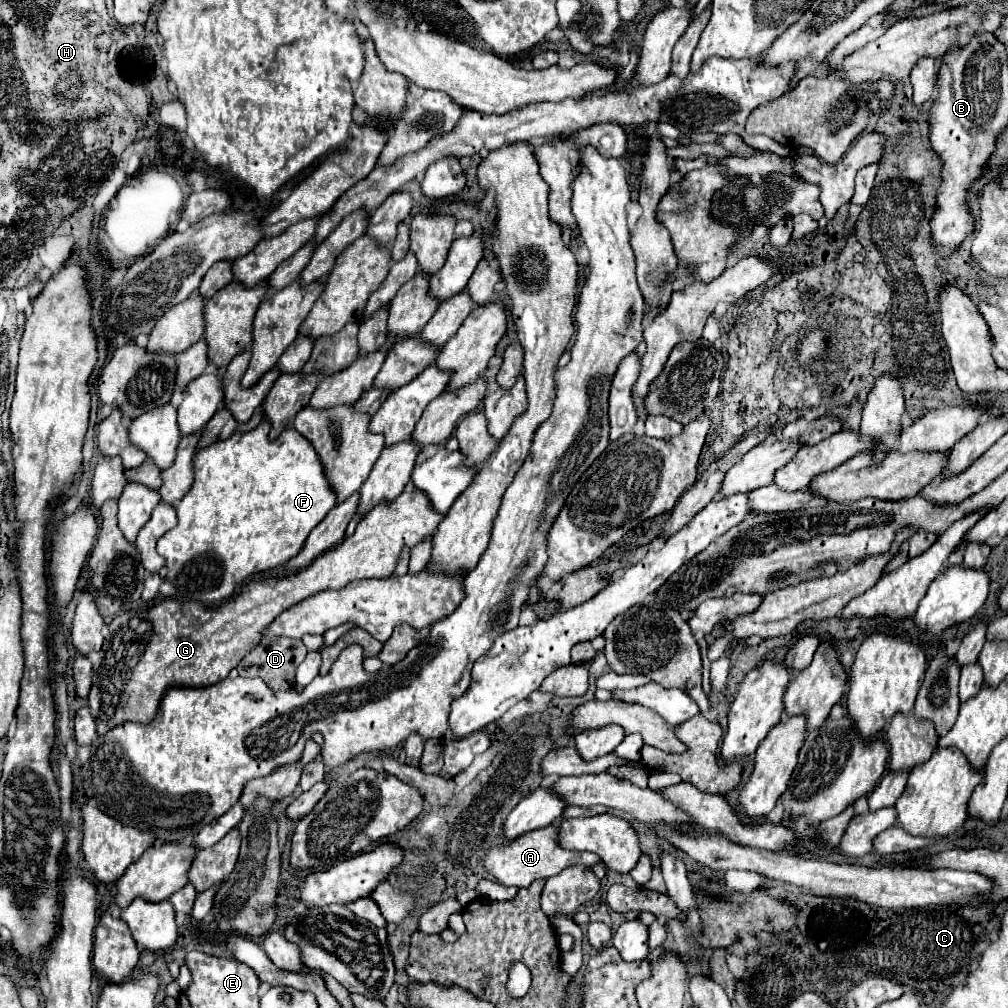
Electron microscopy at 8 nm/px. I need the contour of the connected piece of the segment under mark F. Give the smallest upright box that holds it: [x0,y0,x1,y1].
[158,421,336,603]

